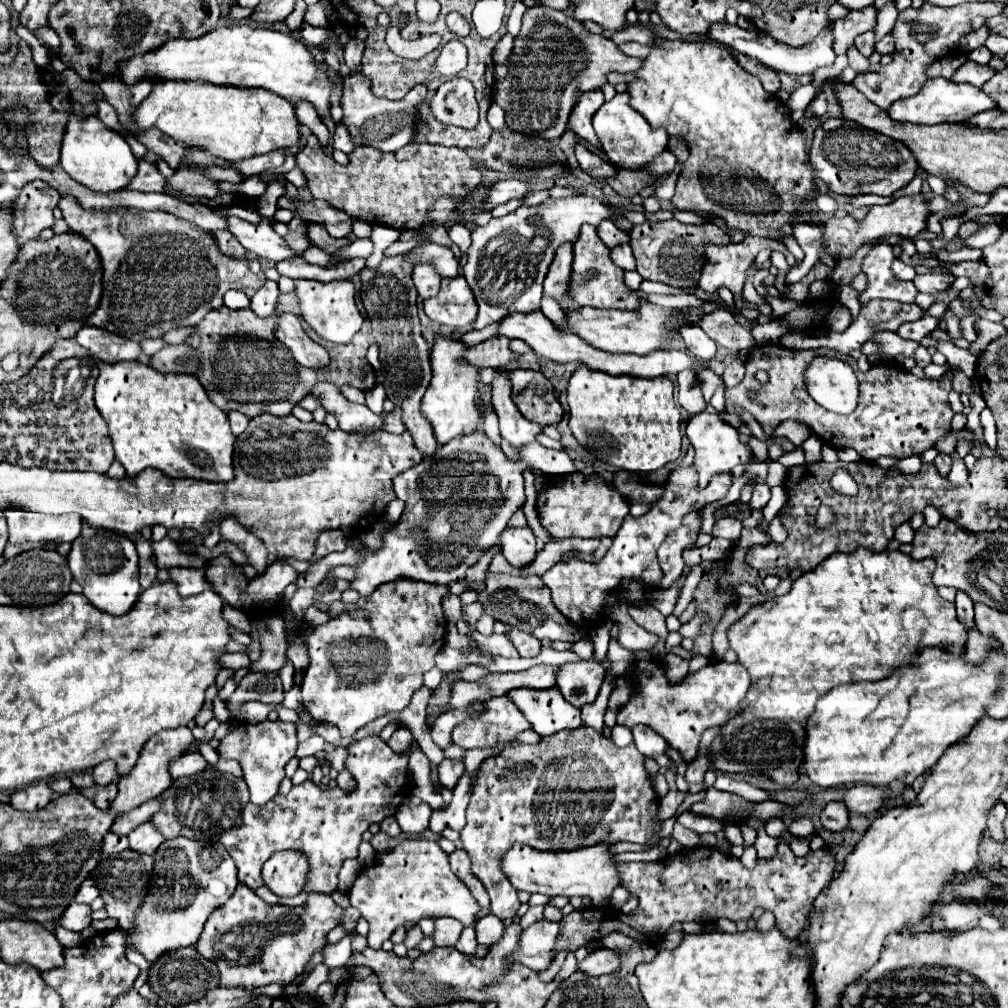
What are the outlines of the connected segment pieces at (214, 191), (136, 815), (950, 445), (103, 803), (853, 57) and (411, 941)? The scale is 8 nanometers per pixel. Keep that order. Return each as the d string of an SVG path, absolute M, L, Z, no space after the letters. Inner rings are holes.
M180 166L172 178L168 178L168 190L176 192L186 192L190 196L204 196L208 200L216 198L220 190L216 188L218 182L204 178L204 174L196 174L194 170L188 170L188 166Z
M148 800L148 802L140 804L136 810L128 810L128 812L118 814L114 824L110 826L110 832L130 834L134 828L138 828L140 824L148 822L148 818L152 818L152 814L156 812L156 806L160 806L156 800Z
M948 432L948 436L940 438L940 442L936 442L936 450L942 454L954 454L956 452L956 432Z
M94 784L94 786L82 788L82 790L78 790L78 792L80 792L82 796L86 796L88 800L92 800L96 808L108 810L110 804L112 804L112 800L116 798L116 784L108 784L108 786L98 786L98 784Z
M854 46L848 50L846 56L848 56L848 66L850 66L854 72L860 74L860 72L866 72L866 70L868 70L868 66L870 66L870 64L868 64L868 58L864 58Z
M414 925L411 929L407 931L404 944L408 950L412 949L419 944L420 940L422 940L423 937L424 934L420 930L420 927L418 925Z

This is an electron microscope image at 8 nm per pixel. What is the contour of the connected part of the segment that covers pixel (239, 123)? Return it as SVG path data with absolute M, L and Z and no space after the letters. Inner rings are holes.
M204 80L154 82L152 92L134 110L132 116L136 128L132 130L122 126L122 134L136 134L158 128L174 140L182 140L188 146L198 146L232 164L244 158L268 154L272 150L292 148L300 140L300 124L296 122L296 114L292 114L292 102L268 90L244 90Z

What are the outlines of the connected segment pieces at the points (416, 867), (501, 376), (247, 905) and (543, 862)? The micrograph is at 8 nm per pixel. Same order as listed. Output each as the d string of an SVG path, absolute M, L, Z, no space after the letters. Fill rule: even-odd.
M404 840L394 850L380 854L372 868L362 870L348 896L350 904L370 924L368 946L372 948L380 948L382 942L406 922L416 924L420 918L450 916L464 926L474 926L480 910L466 884L450 870L448 854L438 842L428 840Z
M500 368L492 380L492 406L500 420L500 434L512 444L512 448L520 448L536 438L542 426L536 426L522 418L516 404L512 402L512 382L508 378L508 368Z
M238 884L230 900L206 920L196 950L218 966L218 986L258 988L266 984L290 984L296 980L314 952L326 946L326 936L338 926L344 910L328 894L308 894L302 906L266 904L244 884Z
M514 844L502 858L502 872L510 880L516 890L540 892L546 896L590 896L592 906L606 906L612 890L620 886L620 878L616 874L616 864L608 852L608 846L592 846L584 850L570 852L540 852L530 848L528 844Z

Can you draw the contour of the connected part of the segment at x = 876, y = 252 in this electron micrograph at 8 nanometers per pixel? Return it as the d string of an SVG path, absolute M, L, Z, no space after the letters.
M876 244L862 260L862 272L868 276L868 288L860 292L860 302L872 298L888 298L898 302L914 302L918 290L912 282L896 280L890 264L894 260L890 244Z

